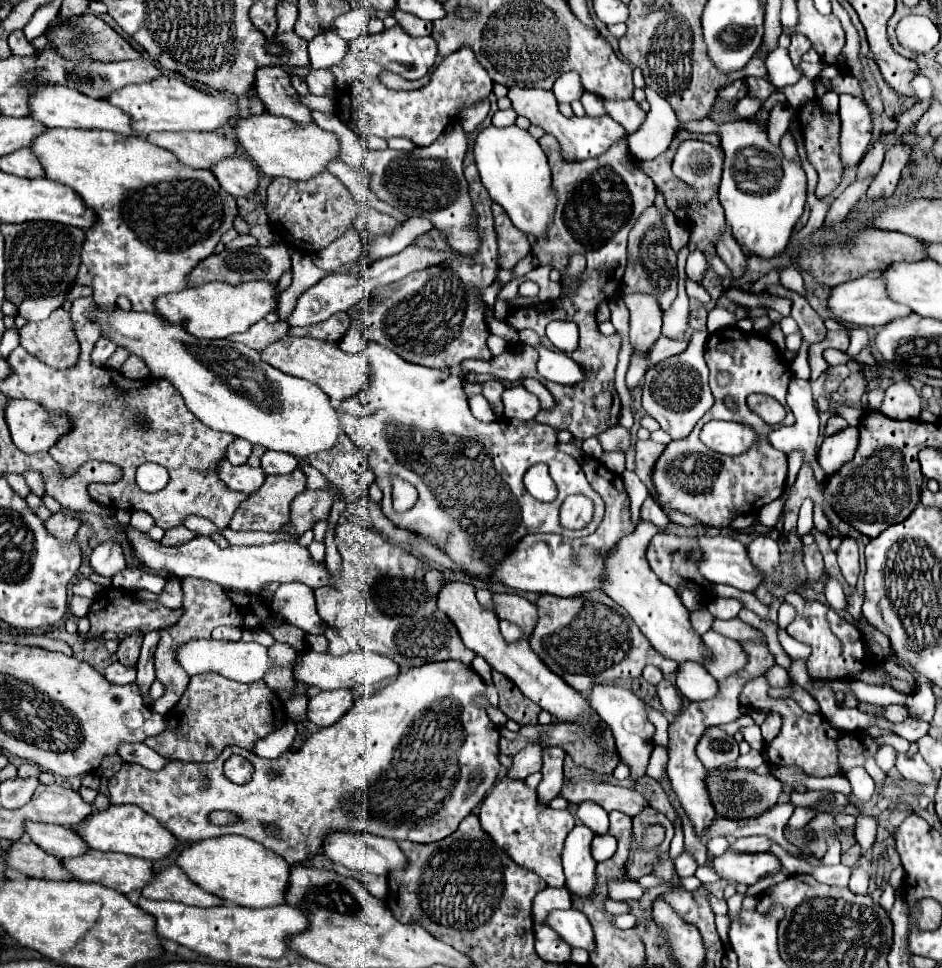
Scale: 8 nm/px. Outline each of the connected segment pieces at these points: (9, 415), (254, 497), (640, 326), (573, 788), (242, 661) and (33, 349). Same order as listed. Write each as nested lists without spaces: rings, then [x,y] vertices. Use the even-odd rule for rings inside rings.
[[[9,400],[5,418],[15,446],[27,454],[49,450],[69,428],[73,428],[69,416],[49,412],[31,400]]]
[[[297,468],[291,474],[283,476],[267,476],[265,484],[253,492],[247,500],[243,500],[237,512],[231,518],[231,530],[265,530],[265,532],[279,532],[291,518],[291,502],[297,494],[305,490],[305,474]]]
[[[627,294],[623,302],[631,316],[631,344],[633,352],[647,354],[655,340],[661,336],[661,316],[663,310],[655,296],[647,294]]]
[[[565,782],[561,788],[561,796],[573,804],[581,802],[595,802],[603,810],[619,810],[627,816],[637,816],[645,806],[643,794],[639,794],[635,788],[623,788],[623,786],[613,786],[607,782]]]
[[[205,638],[205,640],[189,640],[185,644],[179,644],[175,648],[175,660],[177,664],[189,674],[207,674],[215,672],[221,674],[229,680],[235,682],[253,682],[261,680],[265,672],[271,668],[271,660],[267,656],[265,646],[257,642],[229,642],[229,640],[215,640],[215,638]]]
[[[63,308],[55,310],[55,312],[53,312],[47,320],[43,320],[43,322],[27,322],[18,332],[20,345],[45,364],[63,370],[70,368],[77,362],[79,344],[77,344],[75,332],[73,332],[73,320],[71,320],[69,312],[65,312]]]

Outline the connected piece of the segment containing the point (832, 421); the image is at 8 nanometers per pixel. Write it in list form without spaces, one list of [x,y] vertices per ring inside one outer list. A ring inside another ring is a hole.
[[[833,414],[833,416],[827,420],[827,426],[825,426],[825,436],[831,436],[831,434],[835,434],[835,432],[843,430],[845,426],[847,426],[847,422],[845,422],[841,416]]]

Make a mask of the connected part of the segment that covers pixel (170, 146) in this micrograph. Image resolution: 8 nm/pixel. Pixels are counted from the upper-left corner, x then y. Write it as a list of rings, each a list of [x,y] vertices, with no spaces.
[[[151,132],[147,140],[173,152],[185,166],[211,168],[223,158],[231,158],[237,142],[215,132]]]

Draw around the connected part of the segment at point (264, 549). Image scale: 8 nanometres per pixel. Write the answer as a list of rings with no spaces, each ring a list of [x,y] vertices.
[[[127,528],[127,536],[131,538],[135,556],[153,572],[161,576],[193,576],[201,580],[217,582],[233,592],[243,594],[259,594],[261,586],[267,582],[303,582],[311,590],[333,586],[331,582],[337,580],[337,574],[331,574],[325,562],[315,562],[307,548],[303,548],[299,542],[275,542],[275,544],[263,544],[263,546],[229,546],[219,548],[211,538],[207,536],[195,536],[191,542],[181,546],[165,548],[159,542],[149,540],[143,532],[135,528]]]

